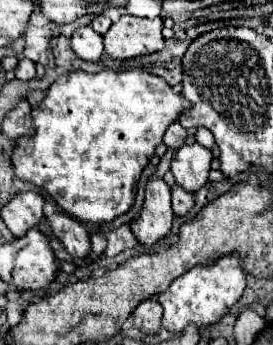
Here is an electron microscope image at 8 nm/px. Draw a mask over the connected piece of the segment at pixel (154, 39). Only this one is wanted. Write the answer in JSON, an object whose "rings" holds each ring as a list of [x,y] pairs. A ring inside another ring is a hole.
{"rings":[[[121,16],[103,36],[105,52],[111,58],[119,60],[157,52],[163,48],[161,30],[163,30],[161,18],[149,20],[137,16]]]}

